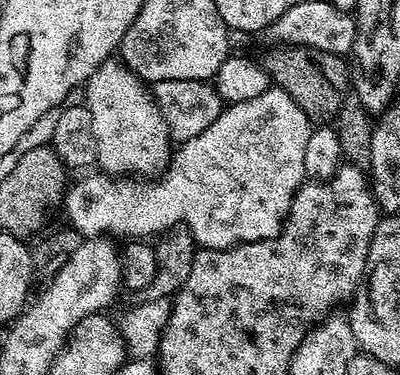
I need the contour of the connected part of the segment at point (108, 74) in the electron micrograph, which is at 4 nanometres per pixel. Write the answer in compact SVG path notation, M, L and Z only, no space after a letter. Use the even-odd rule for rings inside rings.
M118 58L104 61L91 74L84 87L86 109L92 114L92 130L96 130L97 167L102 167L99 169L103 173L119 178L150 178L161 173L172 159L172 137L166 127L165 118L158 109L153 91Z

